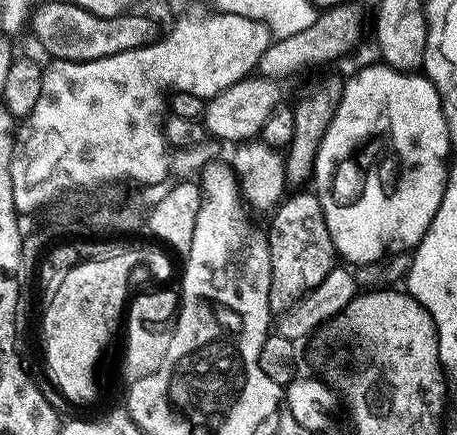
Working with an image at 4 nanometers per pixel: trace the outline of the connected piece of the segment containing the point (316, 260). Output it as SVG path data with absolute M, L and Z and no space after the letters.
M291 192L273 210L272 216L274 218L268 224L266 235L272 259L272 283L268 291L268 303L271 314L281 315L296 305L307 291L314 289L316 283L320 283L320 279L328 275L328 271L336 268L336 254L328 235L328 223L324 223L324 211L313 192Z

